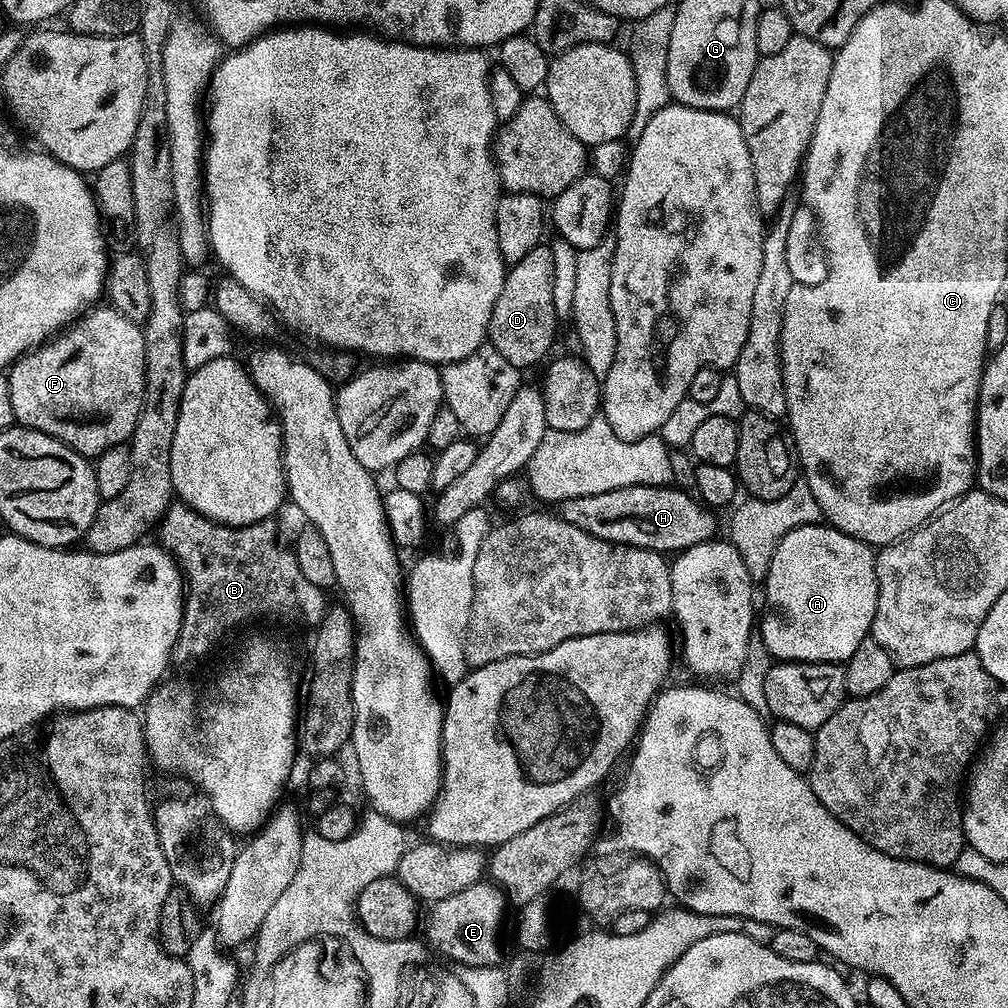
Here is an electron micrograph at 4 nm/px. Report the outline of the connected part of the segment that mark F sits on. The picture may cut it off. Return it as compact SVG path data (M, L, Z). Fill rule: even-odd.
M93 306L82 316L76 317L67 328L56 333L51 340L45 340L38 348L24 353L15 364L7 369L6 375L10 382L10 402L14 405L14 418L21 428L33 428L42 434L50 434L67 448L73 448L80 456L95 458L102 455L108 448L119 444L128 444L132 439L132 431L140 417L140 407L144 401L144 329L139 324L130 322L130 318L122 318L118 310L110 306Z

